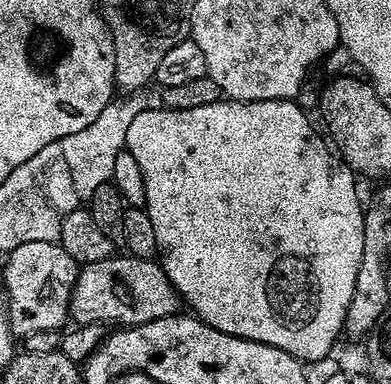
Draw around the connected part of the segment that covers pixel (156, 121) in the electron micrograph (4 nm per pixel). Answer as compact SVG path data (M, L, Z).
M222 97L217 103L198 105L196 109L173 111L163 105L155 106L149 106L140 111L138 117L134 117L130 129L126 129L124 145L127 151L134 155L142 171L142 181L145 182L144 207L154 225L156 245L162 252L162 266L181 300L187 306L189 303L193 307L189 308L205 323L222 333L277 347L308 365L326 358L331 353L332 346L334 351L337 346L336 338L342 335L348 322L348 310L354 297L358 269L362 265L364 252L365 208L362 203L360 207L360 195L356 192L358 179L352 168L337 158L325 136L320 136L312 128L306 112L292 111L294 103L291 99L243 103L237 99Z

